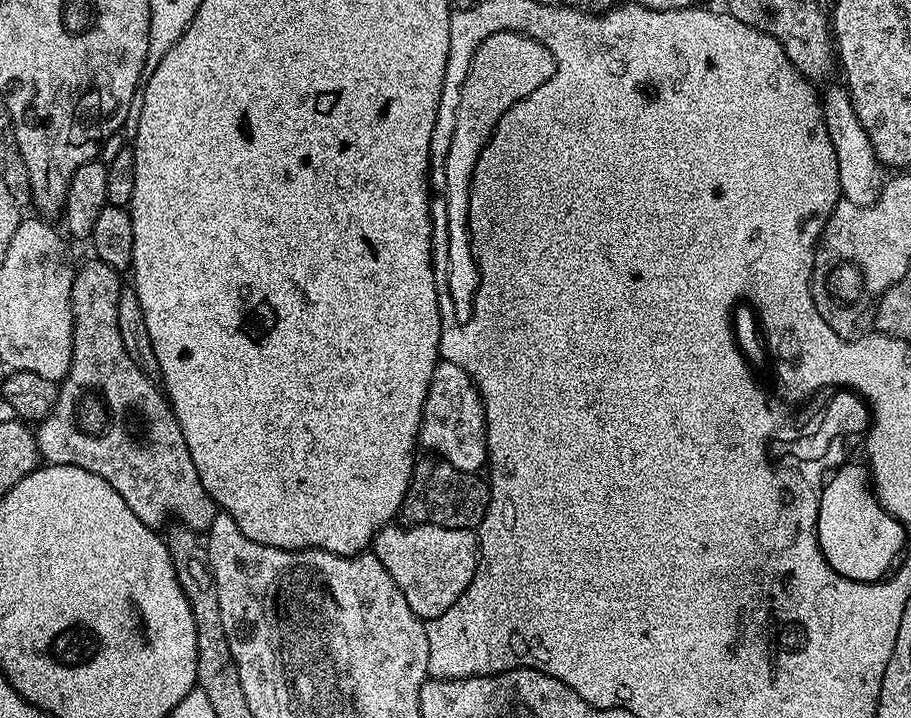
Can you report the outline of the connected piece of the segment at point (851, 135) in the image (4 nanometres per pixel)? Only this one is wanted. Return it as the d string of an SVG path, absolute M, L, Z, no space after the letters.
M847 87L832 88L822 96L824 125L828 128L830 142L838 162L838 178L843 199L860 207L868 207L875 198L876 188L882 184L881 167L872 149L870 137L855 113Z

